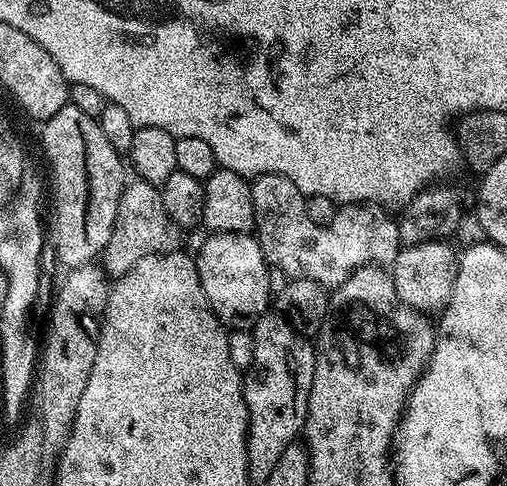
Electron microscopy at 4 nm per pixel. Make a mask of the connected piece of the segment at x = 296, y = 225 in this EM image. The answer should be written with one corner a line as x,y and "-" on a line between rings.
263,173
251,181
251,194
255,208
254,232
259,238
259,245
263,248
263,255
272,266
287,273
288,278
313,279
324,287
334,287
345,283
353,271
366,265
390,266
400,251
399,222
391,218
386,208
370,203
356,203
343,205
336,212
335,217
327,225
313,223
305,211
307,197
285,175

